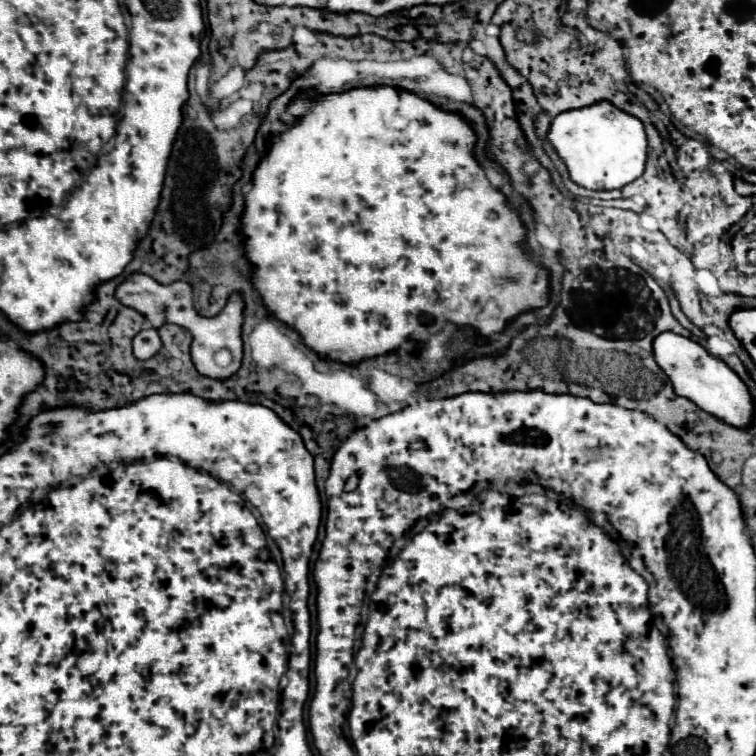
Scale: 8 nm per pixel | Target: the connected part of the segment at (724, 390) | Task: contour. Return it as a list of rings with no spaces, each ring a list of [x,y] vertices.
[[[672,331],[660,333],[652,343],[652,351],[654,361],[668,375],[678,395],[694,401],[702,411],[722,419],[724,423],[730,423],[734,427],[750,425],[750,419],[754,419],[750,393],[742,379],[730,367],[726,367],[722,359],[712,357],[704,347],[700,347],[692,339],[676,335]]]

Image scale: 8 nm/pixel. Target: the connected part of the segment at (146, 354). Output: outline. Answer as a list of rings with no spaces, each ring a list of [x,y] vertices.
[[[144,329],[134,337],[132,345],[134,345],[134,357],[140,361],[146,361],[158,353],[158,349],[162,347],[162,341],[156,329]]]

